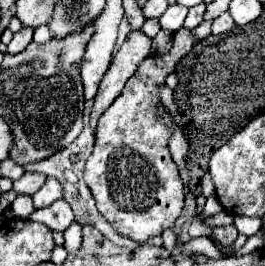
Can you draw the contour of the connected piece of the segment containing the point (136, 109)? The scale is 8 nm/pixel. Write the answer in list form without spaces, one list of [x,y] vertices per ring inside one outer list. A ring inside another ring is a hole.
[[[182,28],[174,32],[172,50],[166,56],[146,58],[138,66],[122,94],[100,116],[94,150],[84,166],[84,182],[96,200],[98,212],[118,230],[118,234],[134,242],[148,242],[148,238],[160,236],[176,222],[184,208],[184,184],[178,166],[168,152],[170,130],[156,118],[156,106],[160,102],[158,88],[190,52],[194,42],[190,30]]]

